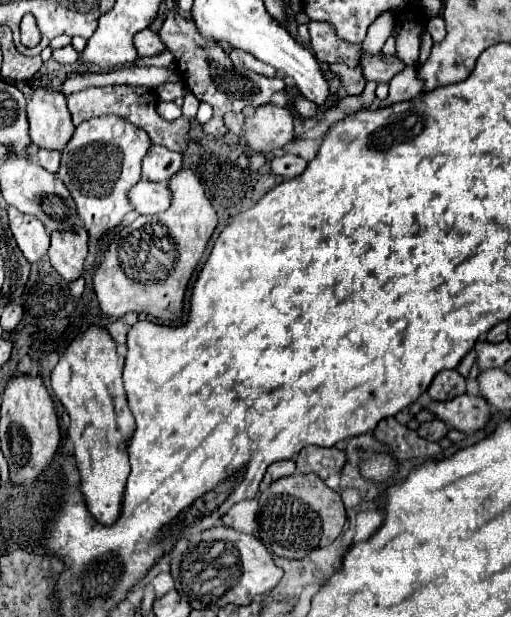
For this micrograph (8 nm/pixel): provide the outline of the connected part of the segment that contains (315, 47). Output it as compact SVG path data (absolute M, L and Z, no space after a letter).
M309 22L309 36L311 36L311 50L319 62L325 64L341 62L347 66L357 66L359 46L337 38L329 24Z

